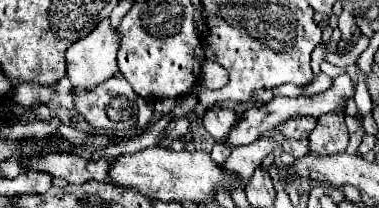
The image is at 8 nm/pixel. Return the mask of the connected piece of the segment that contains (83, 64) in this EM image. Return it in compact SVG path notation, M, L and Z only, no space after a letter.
M102 20L86 38L66 50L66 74L72 88L94 88L118 72L118 36L110 20Z

